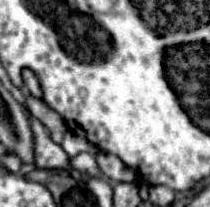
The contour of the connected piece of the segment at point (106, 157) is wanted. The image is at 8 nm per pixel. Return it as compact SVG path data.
M97 153L99 167L103 169L103 175L113 181L125 181L125 183L137 183L137 173L133 169L127 169L123 161L109 153Z

